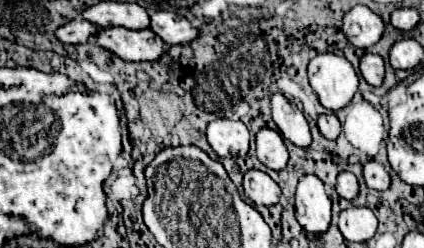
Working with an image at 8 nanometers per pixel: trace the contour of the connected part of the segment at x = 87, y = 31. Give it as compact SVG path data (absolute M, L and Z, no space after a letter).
M77 17L75 21L59 27L59 29L55 31L55 35L57 35L59 41L63 41L63 43L79 45L79 43L87 43L89 37L95 37L95 31L99 31L99 29L97 29L97 27L91 27L91 23L87 23L87 19Z

